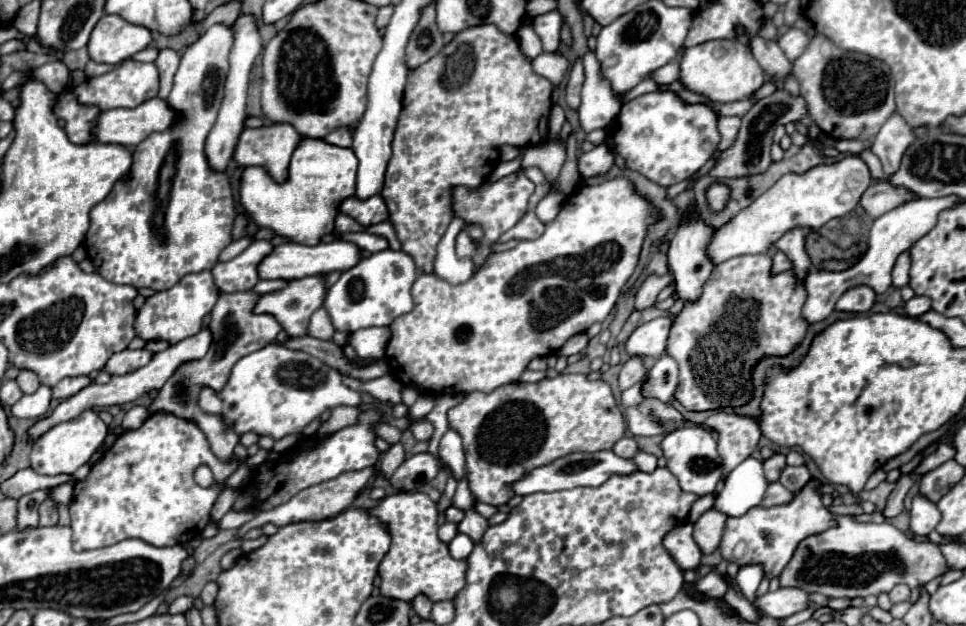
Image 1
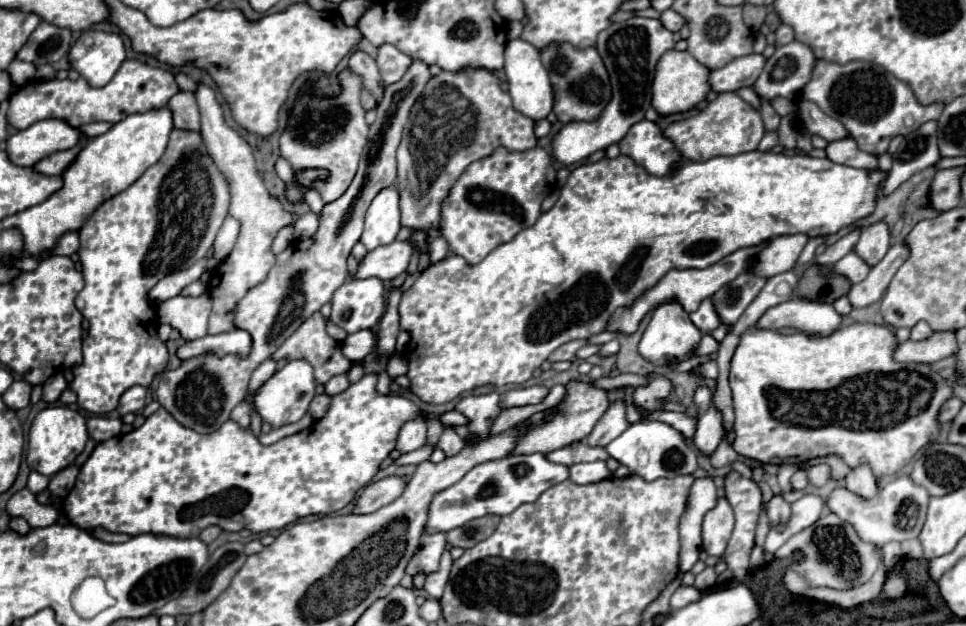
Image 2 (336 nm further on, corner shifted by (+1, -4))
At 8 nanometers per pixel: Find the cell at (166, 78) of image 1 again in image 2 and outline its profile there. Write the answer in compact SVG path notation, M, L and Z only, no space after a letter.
M180 91L176 97L172 97L172 101L168 101L168 105L172 105L176 117L176 129L200 131L200 113L192 93Z

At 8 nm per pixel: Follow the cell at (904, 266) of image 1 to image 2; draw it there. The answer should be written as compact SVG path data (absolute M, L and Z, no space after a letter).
M850 251L838 263L834 263L834 273L844 275L850 283L860 283L868 275L868 271L868 265L864 265L864 261L860 261L860 257L856 257L854 251Z

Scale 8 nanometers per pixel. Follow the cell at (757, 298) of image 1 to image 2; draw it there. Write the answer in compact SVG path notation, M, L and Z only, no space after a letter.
M704 299L700 303L700 307L696 309L696 313L690 313L690 321L702 331L702 333L710 333L718 327L718 317L716 311L712 309L712 301Z

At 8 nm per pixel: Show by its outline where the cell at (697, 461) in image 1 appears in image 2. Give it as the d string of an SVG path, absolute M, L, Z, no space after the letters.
M640 419L628 429L618 435L614 441L610 441L606 447L606 453L616 459L620 465L626 465L632 475L640 475L646 481L656 481L660 477L676 477L676 475L688 475L694 473L698 463L696 451L686 443L684 435L676 431L672 425L660 423L660 421L650 421L650 419Z

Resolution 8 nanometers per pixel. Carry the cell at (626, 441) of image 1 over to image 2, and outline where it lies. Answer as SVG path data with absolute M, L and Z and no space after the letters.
M574 441L562 449L550 451L544 455L548 461L560 463L560 465L574 465L574 463L582 463L582 461L606 461L608 455L604 453L602 447L590 447L586 441Z

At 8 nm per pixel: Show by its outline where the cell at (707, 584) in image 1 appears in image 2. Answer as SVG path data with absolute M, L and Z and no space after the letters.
M678 587L676 593L674 593L672 599L670 599L670 605L672 605L674 609L680 609L680 607L684 607L684 605L690 605L692 601L698 601L700 597L702 597L702 593L700 593L696 587Z

